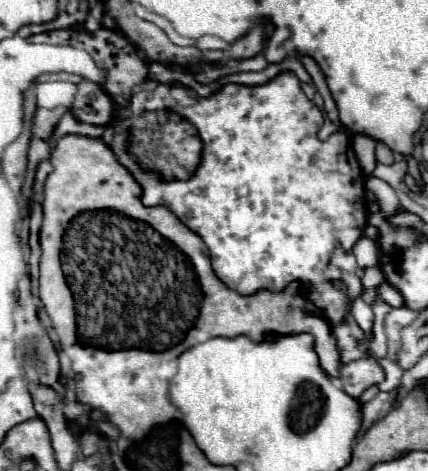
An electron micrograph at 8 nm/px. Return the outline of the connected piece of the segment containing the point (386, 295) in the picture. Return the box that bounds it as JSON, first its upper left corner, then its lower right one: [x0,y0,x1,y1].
[377,282,405,308]

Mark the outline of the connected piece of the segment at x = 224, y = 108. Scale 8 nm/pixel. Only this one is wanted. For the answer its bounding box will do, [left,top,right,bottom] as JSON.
[111,72,367,324]

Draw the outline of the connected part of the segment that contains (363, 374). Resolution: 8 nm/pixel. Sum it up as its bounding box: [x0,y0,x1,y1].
[341,358,383,398]

